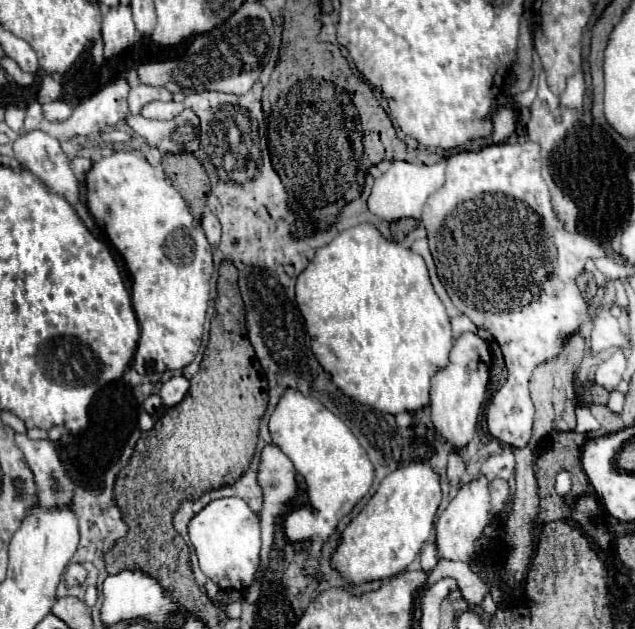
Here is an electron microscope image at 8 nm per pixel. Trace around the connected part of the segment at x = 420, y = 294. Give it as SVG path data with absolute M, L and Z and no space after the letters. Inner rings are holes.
M365 222L365 224L359 224L359 226L353 226L349 230L343 230L337 238L333 238L329 244L325 244L321 250L317 250L313 262L309 262L309 266L299 274L297 278L297 286L295 286L295 300L297 300L297 306L305 318L305 328L307 328L307 334L311 338L311 350L315 354L315 358L319 360L319 364L323 366L323 370L331 376L333 384L337 388L341 388L349 398L361 402L361 404L367 404L367 406L373 406L381 412L387 412L387 414L399 414L399 412L415 412L423 406L429 404L429 380L433 376L435 370L443 368L449 360L449 350L453 346L453 334L451 334L451 324L449 324L449 316L445 312L445 306L443 302L437 298L435 290L433 290L433 284L429 280L429 272L427 272L427 266L425 266L425 260L415 254L413 250L401 246L399 242L391 240L391 238L385 238L377 226Z

